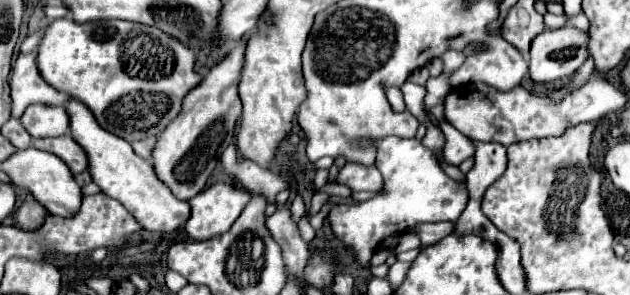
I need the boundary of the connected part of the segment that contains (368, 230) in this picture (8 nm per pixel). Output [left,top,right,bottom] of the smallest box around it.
[333,137,467,263]

